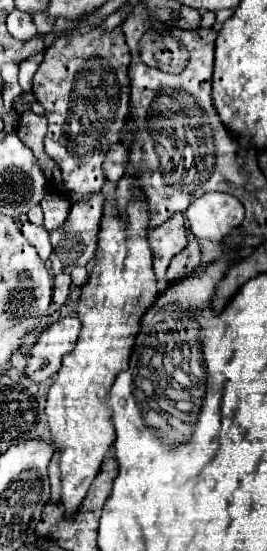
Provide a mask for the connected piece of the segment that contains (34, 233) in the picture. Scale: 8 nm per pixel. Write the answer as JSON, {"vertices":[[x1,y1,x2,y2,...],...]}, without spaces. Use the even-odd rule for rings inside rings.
{"vertices":[[27,221,27,223,23,223,21,231,23,231,25,239,37,249,39,257,41,257,43,261,47,261,49,255,51,255,51,241,49,241,49,233,45,231,45,227]]}

